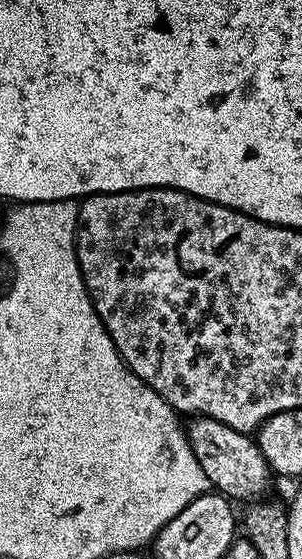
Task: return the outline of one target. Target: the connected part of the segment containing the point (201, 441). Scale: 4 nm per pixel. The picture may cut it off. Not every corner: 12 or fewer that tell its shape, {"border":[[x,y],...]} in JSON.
{"border":[[194,417],[187,433],[204,481],[257,500],[271,471],[250,435]]}

